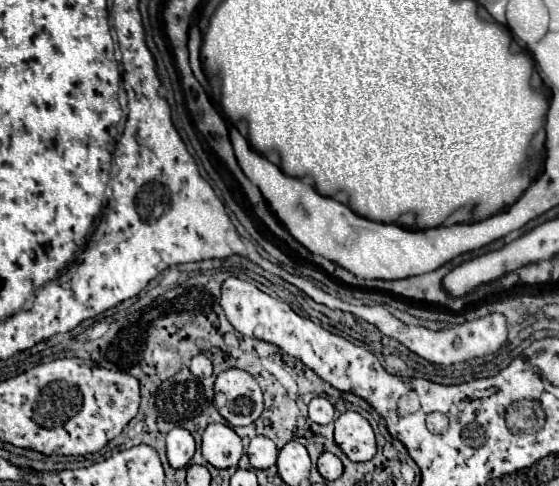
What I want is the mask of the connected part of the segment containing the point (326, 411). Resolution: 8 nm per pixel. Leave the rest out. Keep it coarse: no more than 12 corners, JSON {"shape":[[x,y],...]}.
{"shape":[[326,397],[310,401],[308,417],[318,425],[334,421],[334,407]]}

